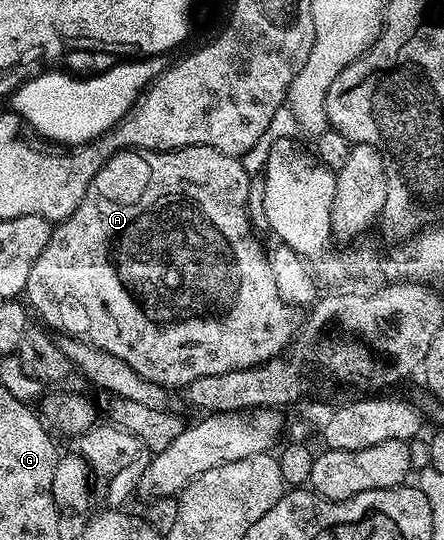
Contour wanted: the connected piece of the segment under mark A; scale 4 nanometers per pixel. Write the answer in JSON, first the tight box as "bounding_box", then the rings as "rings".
{"bounding_box":[25,145,301,391],"rings":[[[194,145],[193,147],[185,147],[184,149],[168,149],[166,151],[157,149],[119,150],[118,153],[113,154],[112,157],[105,162],[101,167],[101,171],[97,171],[93,183],[89,183],[89,191],[85,191],[85,199],[81,199],[77,211],[73,211],[73,215],[69,215],[64,221],[58,222],[58,224],[52,228],[51,238],[45,247],[45,251],[41,251],[41,255],[37,255],[37,263],[33,263],[33,271],[29,271],[29,283],[25,290],[25,297],[29,302],[30,308],[34,310],[36,314],[39,312],[45,321],[43,323],[52,330],[54,330],[53,328],[60,329],[60,334],[66,335],[68,338],[78,338],[80,341],[87,341],[103,352],[112,353],[118,357],[118,359],[121,359],[122,362],[127,363],[137,375],[143,376],[146,380],[151,380],[153,383],[165,385],[171,391],[178,390],[185,385],[192,385],[193,382],[197,379],[201,379],[205,375],[225,375],[225,371],[253,368],[255,365],[261,365],[269,359],[280,356],[280,354],[290,346],[291,342],[295,340],[301,328],[301,317],[295,314],[298,313],[296,306],[290,305],[277,291],[277,282],[273,280],[273,271],[269,267],[268,250],[266,248],[263,250],[262,243],[258,241],[260,238],[251,227],[250,217],[246,209],[246,200],[249,199],[249,183],[252,180],[252,174],[247,173],[240,158],[225,155],[213,147]]]}

